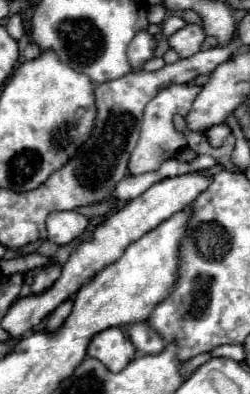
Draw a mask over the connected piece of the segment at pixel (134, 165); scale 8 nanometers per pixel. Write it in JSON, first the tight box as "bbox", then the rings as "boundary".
{"bbox":[129,85,201,175],"boundary":[[[171,85],[171,87],[163,89],[153,101],[149,101],[149,105],[145,107],[143,127],[141,127],[141,135],[139,135],[137,147],[133,149],[131,159],[129,159],[129,171],[131,171],[131,175],[155,171],[163,161],[175,157],[175,153],[187,145],[185,135],[179,133],[179,131],[175,129],[175,125],[173,125],[173,115],[175,115],[175,113],[181,113],[181,115],[189,113],[189,109],[191,109],[191,105],[193,105],[193,97],[197,97],[199,91],[201,91],[201,87]]]}

